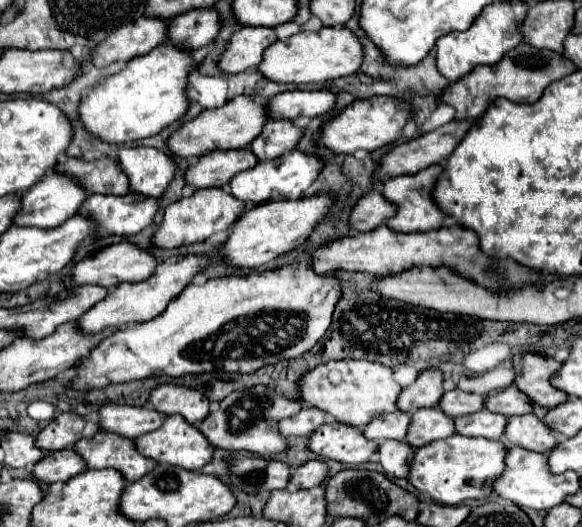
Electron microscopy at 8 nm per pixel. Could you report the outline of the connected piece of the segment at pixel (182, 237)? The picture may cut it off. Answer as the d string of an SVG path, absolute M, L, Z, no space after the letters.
M209 187L209 189L195 189L189 197L183 197L169 207L165 207L163 223L157 227L157 233L153 235L153 243L157 247L173 249L181 245L191 245L197 241L209 239L213 233L229 231L235 219L239 219L245 211L245 205L235 199L227 189L223 187Z

